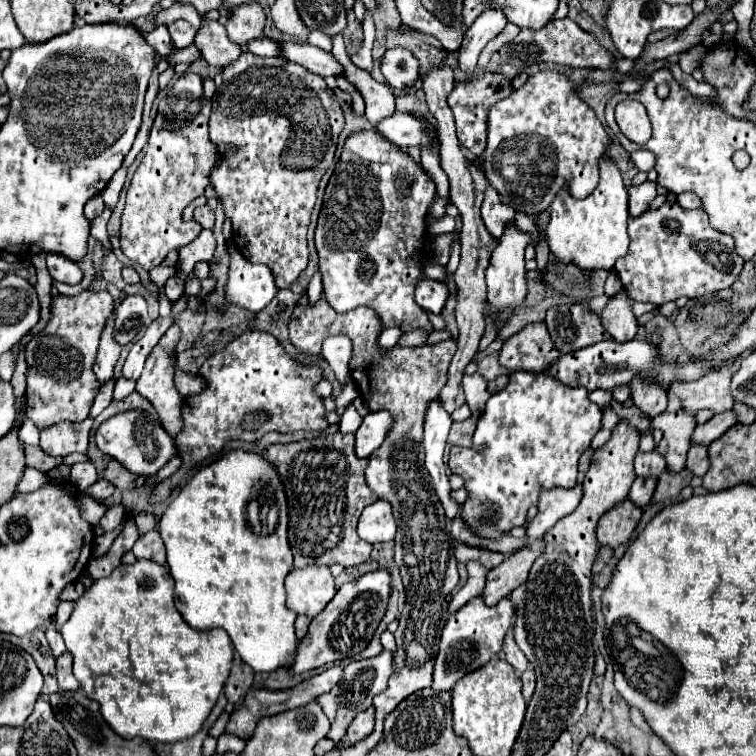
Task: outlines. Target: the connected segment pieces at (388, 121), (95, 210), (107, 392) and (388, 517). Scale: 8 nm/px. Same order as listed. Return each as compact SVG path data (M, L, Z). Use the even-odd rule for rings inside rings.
M394 111L392 115L384 117L376 125L376 129L402 149L404 147L422 147L422 145L430 143L430 137L424 131L422 123L402 111Z
M98 195L98 197L92 197L92 199L86 203L86 209L84 209L86 217L90 217L90 219L94 219L96 215L100 215L102 211L104 211L104 201L102 201L100 195Z
M112 378L100 388L94 399L90 415L88 416L89 418L96 418L111 403L114 386L115 380Z
M376 501L368 505L358 521L358 535L368 543L392 541L396 535L396 521L392 507L386 501Z

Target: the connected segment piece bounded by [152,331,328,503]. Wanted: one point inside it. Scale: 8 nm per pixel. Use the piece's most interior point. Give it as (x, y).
(252, 387)

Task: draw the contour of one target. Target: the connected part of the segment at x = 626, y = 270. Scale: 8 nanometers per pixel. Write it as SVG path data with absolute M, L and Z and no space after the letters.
M664 203L660 209L648 209L640 217L628 221L630 249L614 265L624 289L634 301L668 303L678 297L702 297L728 289L742 271L742 257L734 249L730 235L710 227L702 209L682 209L678 203Z

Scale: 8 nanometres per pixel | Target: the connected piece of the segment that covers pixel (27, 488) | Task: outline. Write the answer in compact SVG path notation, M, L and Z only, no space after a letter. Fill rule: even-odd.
M24 467L22 479L20 479L20 483L18 483L18 491L20 491L20 493L30 493L30 491L34 491L34 489L42 487L44 479L46 479L46 475L44 475L44 473L40 473L38 469Z

